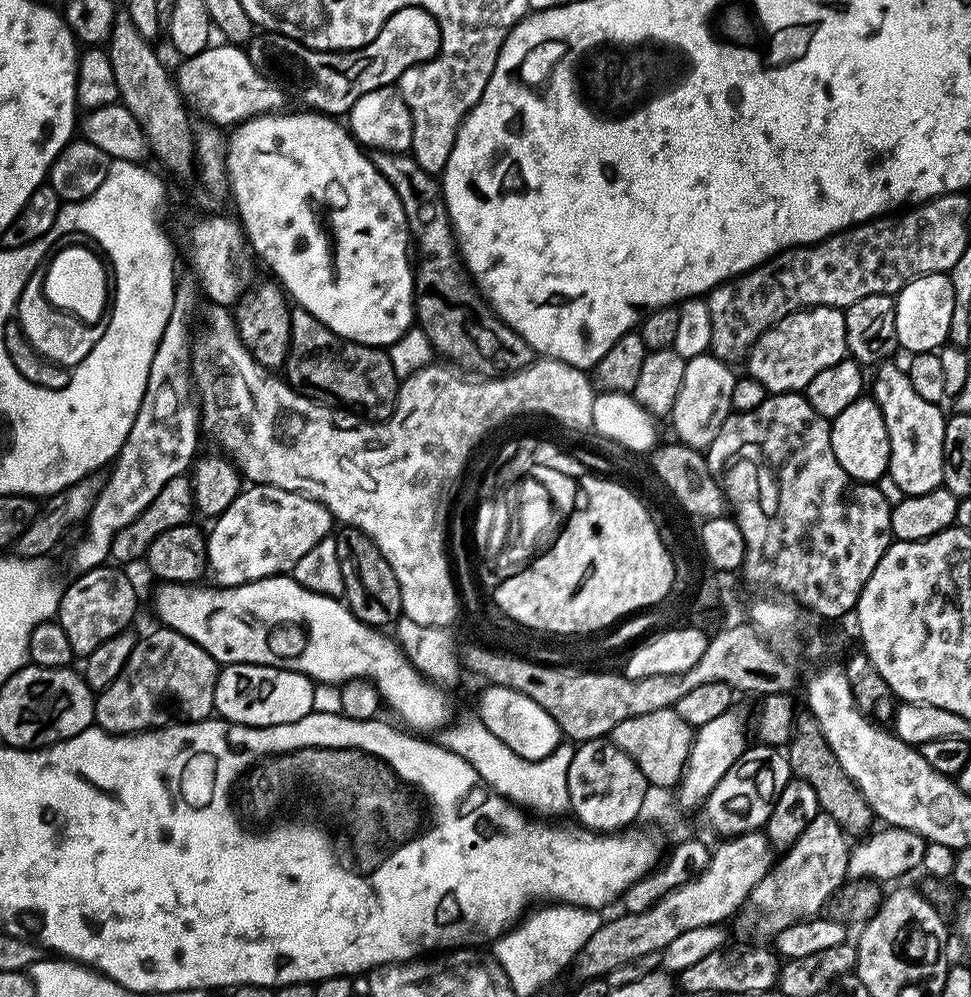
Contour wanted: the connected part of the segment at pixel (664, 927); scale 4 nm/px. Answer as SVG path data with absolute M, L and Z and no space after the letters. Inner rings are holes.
M763 831L743 832L740 836L729 836L712 848L712 861L690 882L670 890L654 906L641 912L624 912L613 920L605 919L598 930L594 930L586 946L574 961L575 979L598 980L607 978L618 966L642 958L642 954L660 953L670 946L678 934L686 930L698 930L698 926L723 925L737 915L748 903L748 895L766 878L774 863L774 849Z

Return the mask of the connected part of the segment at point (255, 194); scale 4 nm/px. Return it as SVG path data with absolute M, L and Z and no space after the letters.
M285 110L273 112L267 116L255 116L249 120L243 120L231 129L232 136L230 132L226 140L226 155L228 158L228 190L230 200L236 203L237 213L235 212L235 215L244 229L250 248L253 248L264 259L265 266L277 276L273 277L278 281L280 287L299 307L314 314L314 318L318 318L318 322L330 326L330 330L334 330L334 334L338 334L342 338L366 346L387 349L389 345L398 342L409 328L413 327L416 319L414 264L413 261L408 261L410 233L408 219L402 210L402 202L398 198L394 186L390 186L390 182L386 182L386 178L382 178L380 171L373 166L371 155L356 143L351 131L339 119L325 116L322 112L300 111L304 112Z

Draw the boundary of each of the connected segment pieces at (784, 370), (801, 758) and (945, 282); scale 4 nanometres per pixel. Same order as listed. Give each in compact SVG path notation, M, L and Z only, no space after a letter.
M799 308L786 314L774 326L770 326L752 344L746 357L747 375L752 376L770 394L778 392L803 393L804 388L826 366L848 356L846 322L838 308Z
M811 714L797 715L793 734L786 745L786 755L793 777L814 786L814 794L818 794L822 812L834 818L834 822L838 822L845 833L853 837L863 837L869 831L868 823L873 823L874 820L872 807L868 805L858 786L842 770L842 766L838 766L818 722Z
M931 272L925 276L915 276L905 288L895 293L894 299L894 326L903 351L908 351L908 354L935 352L949 343L950 317L954 314L954 286L949 273Z

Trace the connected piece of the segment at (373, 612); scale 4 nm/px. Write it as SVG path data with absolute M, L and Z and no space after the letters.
M347 526L339 530L341 532L337 531L335 537L338 546L338 562L342 566L343 599L348 609L371 628L384 630L395 625L404 607L402 590L398 586L398 578L394 578L394 570L390 570L390 562L386 562L382 550L378 550L376 543L362 530Z

